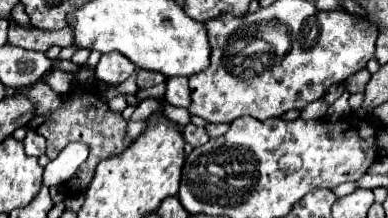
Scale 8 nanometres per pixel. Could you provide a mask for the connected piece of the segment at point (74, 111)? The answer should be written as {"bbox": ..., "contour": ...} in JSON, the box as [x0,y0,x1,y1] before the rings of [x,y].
{"bbox":[25,80,133,196],"contour":[[[39,80],[35,86],[29,86],[25,90],[25,94],[33,100],[37,114],[47,114],[49,120],[45,124],[41,124],[37,128],[37,132],[47,140],[47,150],[45,154],[49,156],[49,160],[53,160],[69,142],[85,142],[91,152],[89,158],[79,166],[79,170],[75,172],[75,176],[65,184],[67,188],[67,196],[79,196],[85,192],[85,188],[89,186],[95,168],[101,160],[105,158],[113,158],[121,152],[125,152],[133,138],[127,136],[127,120],[119,114],[119,112],[111,112],[109,106],[105,102],[101,102],[99,94],[93,90],[85,90],[85,88],[77,88],[75,94],[69,96],[69,100],[61,102],[59,94],[55,94],[43,80]]]}

